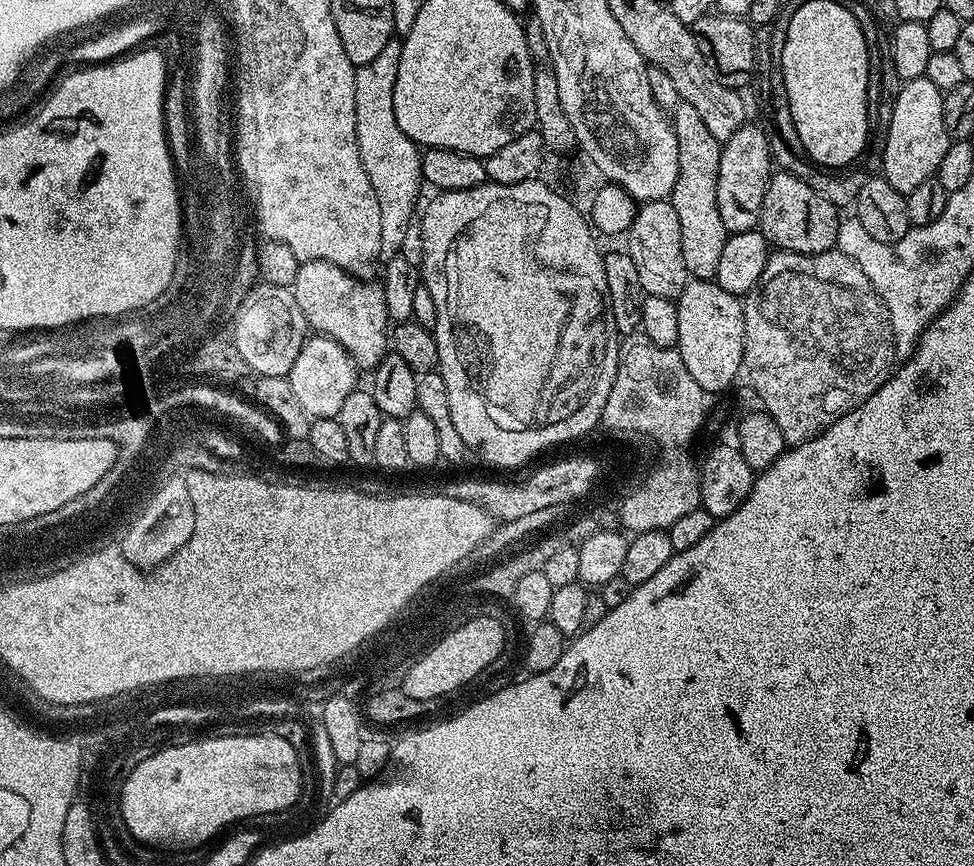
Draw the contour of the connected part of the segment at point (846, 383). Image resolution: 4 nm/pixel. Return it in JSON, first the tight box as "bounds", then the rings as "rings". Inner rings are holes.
{"bounds":[743,251,896,446],"rings":[[[773,251],[769,255],[766,266],[762,270],[762,278],[748,291],[748,295],[743,297],[744,306],[744,366],[743,371],[748,372],[748,380],[752,383],[752,388],[756,391],[756,396],[761,400],[763,411],[778,422],[778,430],[782,430],[785,445],[795,446],[805,444],[820,436],[838,418],[842,418],[850,410],[858,407],[863,400],[870,398],[870,394],[877,392],[888,380],[893,371],[896,359],[896,339],[890,326],[890,318],[882,298],[870,286],[870,278],[862,274],[858,265],[846,254],[837,252],[823,252],[822,254],[794,254],[793,252]]]}

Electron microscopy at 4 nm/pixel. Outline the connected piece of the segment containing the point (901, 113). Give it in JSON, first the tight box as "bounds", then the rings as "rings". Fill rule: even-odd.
{"bounds":[882,76,950,194],"rings":[[[919,76],[913,80],[903,81],[899,87],[900,93],[892,104],[892,117],[888,120],[888,137],[884,140],[882,175],[886,182],[890,182],[890,186],[894,186],[894,190],[907,194],[914,191],[917,186],[922,186],[922,182],[935,177],[950,141],[946,134],[946,122],[942,122],[944,93],[938,90],[938,86],[934,86],[934,82],[930,82],[924,76]]]}

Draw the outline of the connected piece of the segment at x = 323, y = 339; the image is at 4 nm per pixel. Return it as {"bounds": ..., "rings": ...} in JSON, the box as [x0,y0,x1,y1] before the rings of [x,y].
{"bounds":[287,334,358,418],"rings":[[[319,334],[309,335],[304,341],[302,350],[289,370],[287,378],[290,386],[294,386],[294,395],[306,414],[313,418],[336,417],[338,410],[342,410],[342,402],[346,402],[346,394],[350,394],[358,386],[358,369],[352,363],[338,342],[334,342],[328,336]]]}

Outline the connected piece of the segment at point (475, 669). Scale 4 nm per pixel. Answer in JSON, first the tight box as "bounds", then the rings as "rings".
{"bounds":[408,615,504,700],"rings":[[[473,615],[465,627],[456,625],[460,632],[456,636],[448,636],[448,640],[435,648],[432,656],[427,656],[424,664],[416,667],[416,672],[408,675],[409,693],[423,695],[426,699],[440,700],[451,692],[459,690],[463,684],[480,676],[504,652],[504,628],[492,616]]]}

